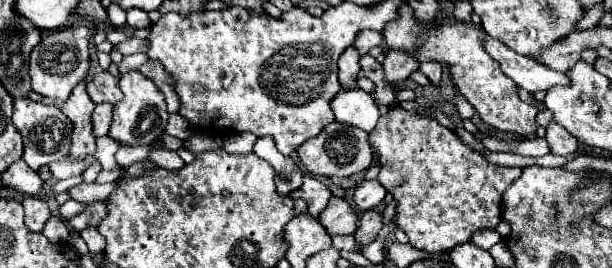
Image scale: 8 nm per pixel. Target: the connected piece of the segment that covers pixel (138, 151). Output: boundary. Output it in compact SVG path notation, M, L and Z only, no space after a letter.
M122 146L118 152L116 152L116 162L122 166L122 168L128 168L130 164L136 164L140 160L146 160L148 156L148 146Z

